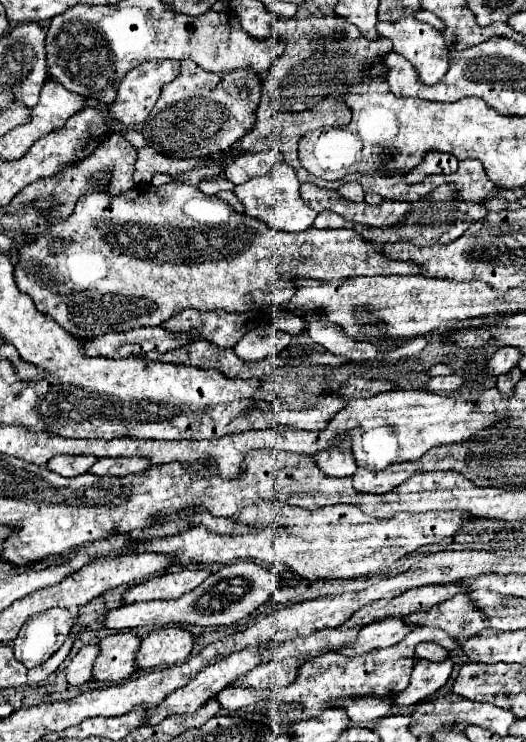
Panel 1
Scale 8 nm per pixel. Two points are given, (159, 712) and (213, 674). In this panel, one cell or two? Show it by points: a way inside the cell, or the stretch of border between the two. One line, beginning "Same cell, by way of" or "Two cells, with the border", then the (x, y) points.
Same cell, by way of (189, 697)

